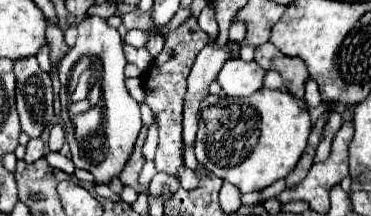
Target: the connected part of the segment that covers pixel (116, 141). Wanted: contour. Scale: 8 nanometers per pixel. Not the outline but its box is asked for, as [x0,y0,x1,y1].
[66,16,142,184]

